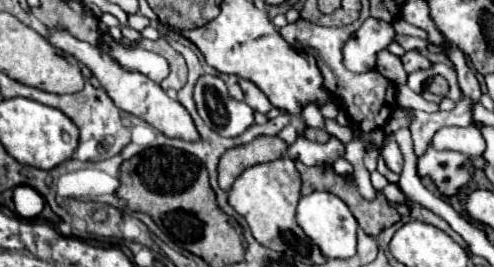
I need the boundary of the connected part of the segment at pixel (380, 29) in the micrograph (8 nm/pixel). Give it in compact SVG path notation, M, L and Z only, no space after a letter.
M368 17L362 27L356 31L354 39L348 39L344 45L344 63L350 71L362 73L374 69L376 53L388 47L394 39L392 23L384 23L380 19Z

